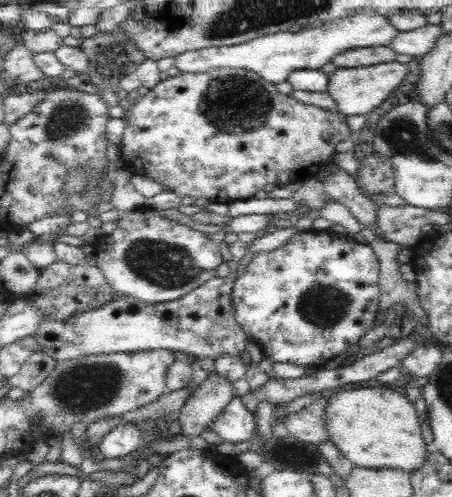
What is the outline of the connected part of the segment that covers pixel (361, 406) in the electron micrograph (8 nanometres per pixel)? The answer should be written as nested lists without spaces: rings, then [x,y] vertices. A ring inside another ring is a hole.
[[[377,387],[334,393],[324,410],[328,441],[354,466],[370,469],[398,468],[412,473],[433,451],[422,437],[415,404],[399,391]]]

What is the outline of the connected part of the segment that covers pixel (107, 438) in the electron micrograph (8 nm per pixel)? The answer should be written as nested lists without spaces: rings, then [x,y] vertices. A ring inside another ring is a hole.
[[[132,422],[115,426],[100,439],[94,451],[102,459],[128,456],[139,448],[141,432]]]

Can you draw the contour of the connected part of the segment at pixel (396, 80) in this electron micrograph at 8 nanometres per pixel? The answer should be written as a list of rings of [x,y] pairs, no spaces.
[[[395,60],[358,68],[337,68],[334,73],[328,76],[326,91],[336,101],[337,112],[344,117],[367,116],[390,96],[390,92],[394,88],[398,88],[402,84],[406,74],[408,74],[408,65]]]

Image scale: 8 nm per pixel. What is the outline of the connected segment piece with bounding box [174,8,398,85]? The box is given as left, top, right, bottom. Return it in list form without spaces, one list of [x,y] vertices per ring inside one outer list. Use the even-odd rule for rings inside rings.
[[[370,8],[360,9],[344,18],[325,22],[320,27],[304,28],[302,31],[277,32],[259,36],[242,44],[208,47],[186,51],[174,57],[174,65],[180,73],[197,73],[219,68],[242,68],[254,71],[264,80],[277,85],[295,70],[318,70],[331,62],[340,52],[352,48],[386,46],[397,34],[396,27]]]

